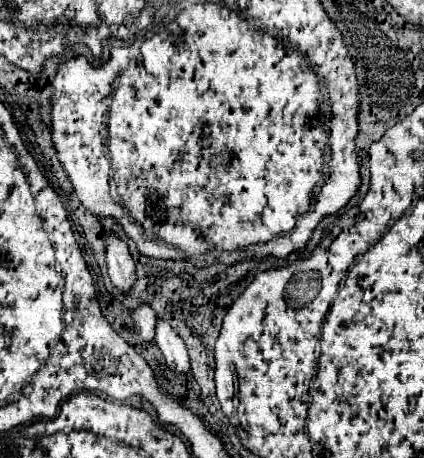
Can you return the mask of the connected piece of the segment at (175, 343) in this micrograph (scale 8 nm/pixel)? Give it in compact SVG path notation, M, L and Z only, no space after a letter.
M165 320L157 322L155 344L159 346L159 350L161 350L163 358L165 358L165 366L171 372L175 372L175 374L189 374L191 366L189 366L187 348L185 348L183 340L177 336L177 332Z

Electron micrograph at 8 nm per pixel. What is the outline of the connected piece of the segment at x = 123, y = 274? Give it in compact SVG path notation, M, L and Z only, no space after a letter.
M117 236L107 238L107 268L113 286L119 288L123 294L129 294L137 280L135 262L129 254L127 244L121 242Z

